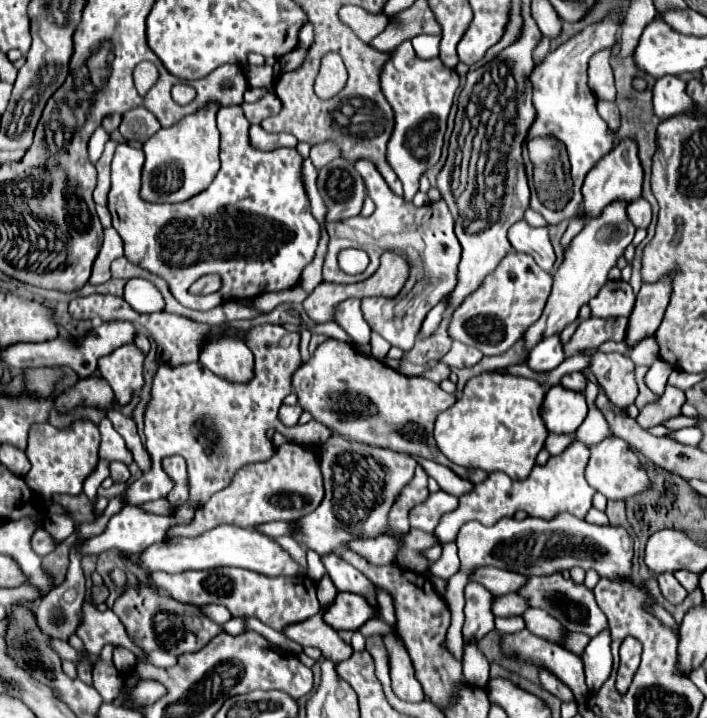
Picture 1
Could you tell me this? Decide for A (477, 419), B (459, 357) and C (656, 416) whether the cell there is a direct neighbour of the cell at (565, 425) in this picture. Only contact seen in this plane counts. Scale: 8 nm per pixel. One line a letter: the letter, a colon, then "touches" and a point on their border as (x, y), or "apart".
A: touches (541, 413)
B: apart
C: apart

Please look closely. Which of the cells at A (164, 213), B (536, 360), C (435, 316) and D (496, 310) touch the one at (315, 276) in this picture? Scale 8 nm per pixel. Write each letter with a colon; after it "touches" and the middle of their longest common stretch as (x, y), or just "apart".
A: touches (313, 257)
B: apart
C: apart
D: apart

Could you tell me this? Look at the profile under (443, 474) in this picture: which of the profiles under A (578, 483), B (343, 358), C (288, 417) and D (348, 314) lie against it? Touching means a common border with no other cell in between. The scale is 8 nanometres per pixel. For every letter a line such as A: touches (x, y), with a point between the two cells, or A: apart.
A: touches (466, 492)
B: touches (446, 467)
C: apart
D: apart

